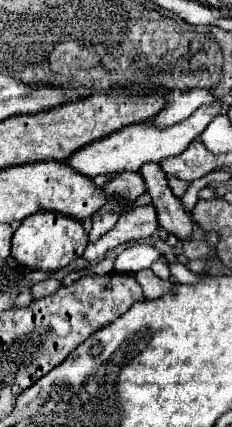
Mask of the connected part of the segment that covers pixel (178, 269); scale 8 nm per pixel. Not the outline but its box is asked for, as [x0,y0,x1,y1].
[168,263,196,283]

